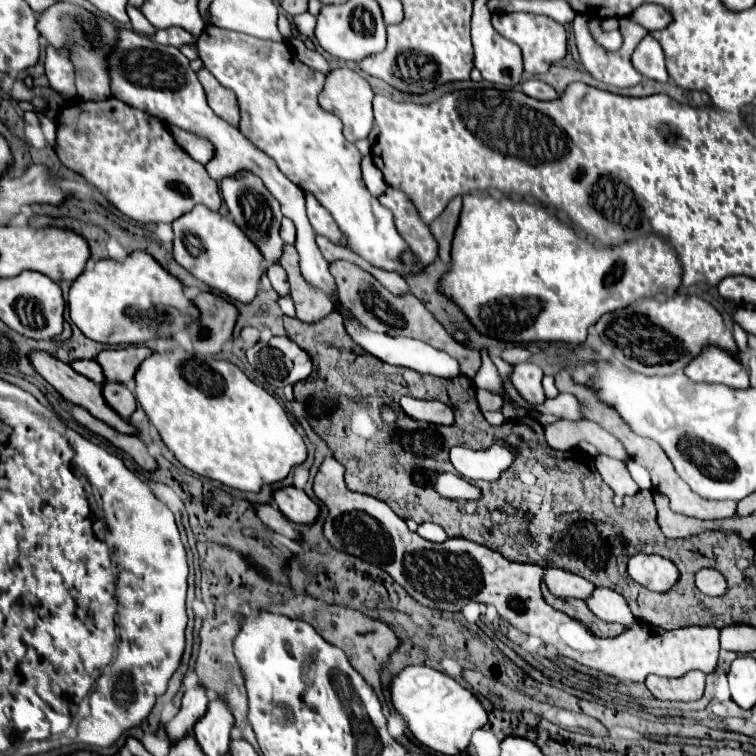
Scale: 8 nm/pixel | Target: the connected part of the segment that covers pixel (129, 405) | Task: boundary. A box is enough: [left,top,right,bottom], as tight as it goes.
[102,381,136,419]

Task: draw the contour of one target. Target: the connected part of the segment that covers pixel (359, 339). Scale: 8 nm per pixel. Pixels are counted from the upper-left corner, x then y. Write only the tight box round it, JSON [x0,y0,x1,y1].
[346,319,460,379]

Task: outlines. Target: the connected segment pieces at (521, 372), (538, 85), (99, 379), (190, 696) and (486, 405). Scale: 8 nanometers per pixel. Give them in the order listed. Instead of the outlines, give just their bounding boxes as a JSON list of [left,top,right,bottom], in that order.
[[512,363,546,405],[522,79,558,101],[72,361,104,385],[166,685,208,741],[476,389,502,411]]

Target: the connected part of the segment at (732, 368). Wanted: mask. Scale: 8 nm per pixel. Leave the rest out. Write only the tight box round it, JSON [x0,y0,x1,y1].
[684,347,748,389]

